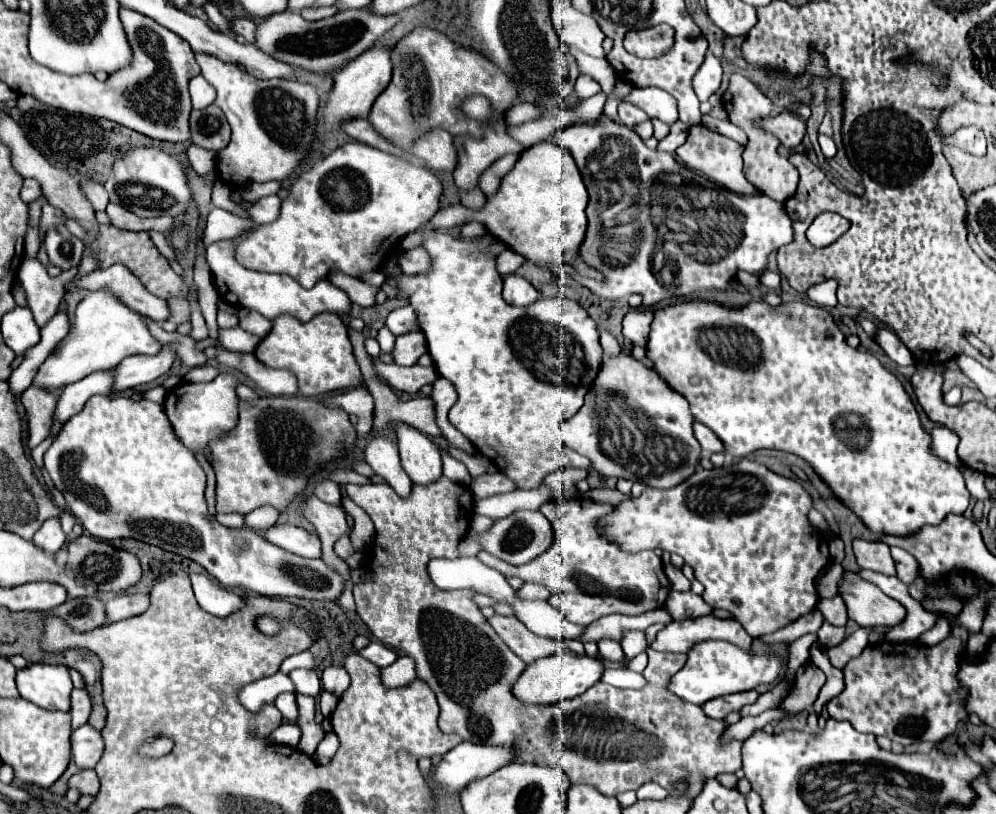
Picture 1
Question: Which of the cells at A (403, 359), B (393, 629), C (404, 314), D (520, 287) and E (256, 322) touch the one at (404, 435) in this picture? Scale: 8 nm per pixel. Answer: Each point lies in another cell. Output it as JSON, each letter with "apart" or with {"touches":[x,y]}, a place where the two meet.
{"A":"apart","B":{"touches":[428,483]},"C":"apart","D":"apart","E":"apart"}

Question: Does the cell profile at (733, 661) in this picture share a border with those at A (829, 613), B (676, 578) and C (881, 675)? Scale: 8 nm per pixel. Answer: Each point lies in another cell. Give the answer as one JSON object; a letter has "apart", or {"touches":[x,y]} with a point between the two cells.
{"A":"apart","B":"apart","C":"apart"}

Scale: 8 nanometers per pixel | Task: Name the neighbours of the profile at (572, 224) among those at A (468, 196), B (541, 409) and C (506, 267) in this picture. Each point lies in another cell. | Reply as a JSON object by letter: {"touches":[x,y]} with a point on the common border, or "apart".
{"A":{"touches":[471,207]},"B":{"touches":[430,230]},"C":{"touches":[516,253]}}

